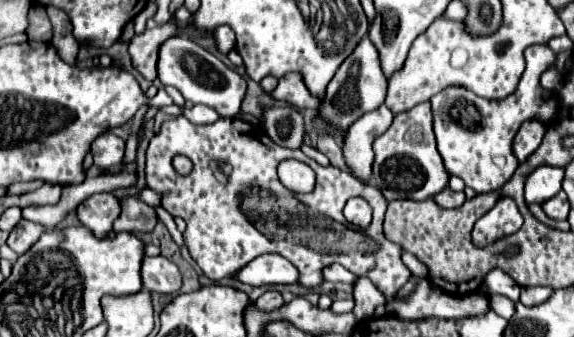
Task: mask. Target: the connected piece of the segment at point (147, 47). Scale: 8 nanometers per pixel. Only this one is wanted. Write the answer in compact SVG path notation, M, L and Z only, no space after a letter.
M172 22L160 24L154 30L146 30L140 36L134 36L130 42L130 56L132 56L132 64L134 68L146 78L146 80L156 80L158 72L156 72L156 62L158 62L158 48L162 46L162 40L168 40L170 36L188 36L188 38L196 38L196 36L204 36L204 34L212 34L206 32L202 28L198 28L196 24L186 22L184 26L176 26Z

